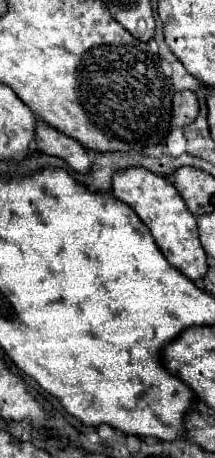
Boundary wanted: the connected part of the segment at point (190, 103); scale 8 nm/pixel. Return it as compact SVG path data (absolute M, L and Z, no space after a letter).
M181 91L173 95L173 113L171 113L171 127L185 127L197 117L199 105L197 97L191 91Z

